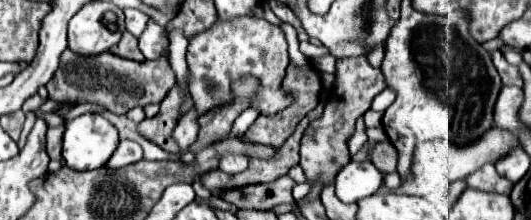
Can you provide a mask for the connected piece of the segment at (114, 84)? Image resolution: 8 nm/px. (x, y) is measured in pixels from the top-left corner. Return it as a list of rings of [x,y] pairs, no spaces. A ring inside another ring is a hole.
[[[69,48],[61,54],[59,70],[53,74],[51,82],[47,82],[49,98],[55,102],[95,102],[113,114],[125,114],[135,106],[147,106],[153,102],[159,104],[173,86],[175,74],[169,68],[167,56],[157,62],[133,62],[111,52],[103,52],[99,56],[79,56]]]

